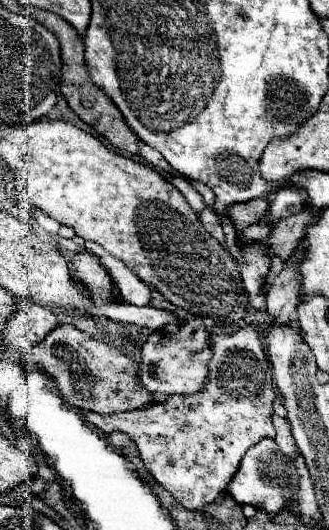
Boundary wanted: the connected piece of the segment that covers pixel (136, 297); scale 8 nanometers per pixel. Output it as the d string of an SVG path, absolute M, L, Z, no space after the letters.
M85 244L89 250L93 250L95 254L99 254L101 258L101 264L105 266L105 270L111 274L111 278L115 280L115 286L121 290L123 298L129 302L129 304L135 304L135 306L147 306L150 303L151 289L147 284L143 284L139 280L139 276L135 276L121 260L113 258L111 254L107 254L101 246L89 246Z

